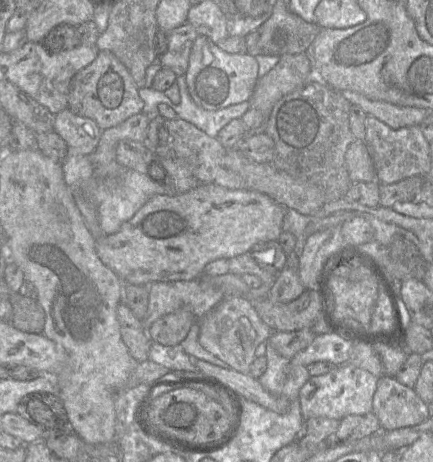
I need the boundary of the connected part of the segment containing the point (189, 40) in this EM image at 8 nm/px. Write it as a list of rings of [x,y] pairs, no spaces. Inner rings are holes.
[[[188,22],[171,30],[167,37],[167,50],[158,57],[162,68],[171,69],[177,76],[185,75],[190,51],[197,36],[195,28]]]

